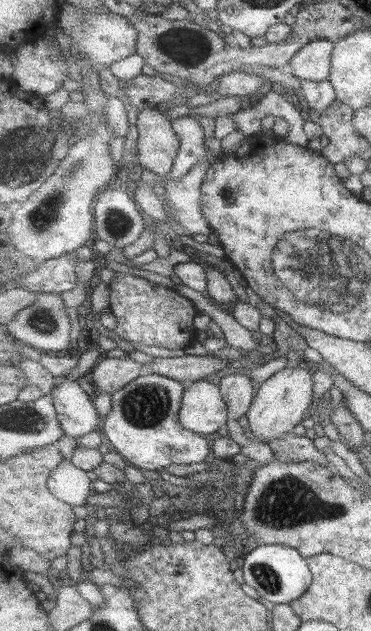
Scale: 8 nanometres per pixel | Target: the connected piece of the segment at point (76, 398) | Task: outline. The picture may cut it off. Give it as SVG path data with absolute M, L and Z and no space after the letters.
M66 380L52 394L66 436L85 436L99 426L93 398L79 386L78 380Z

